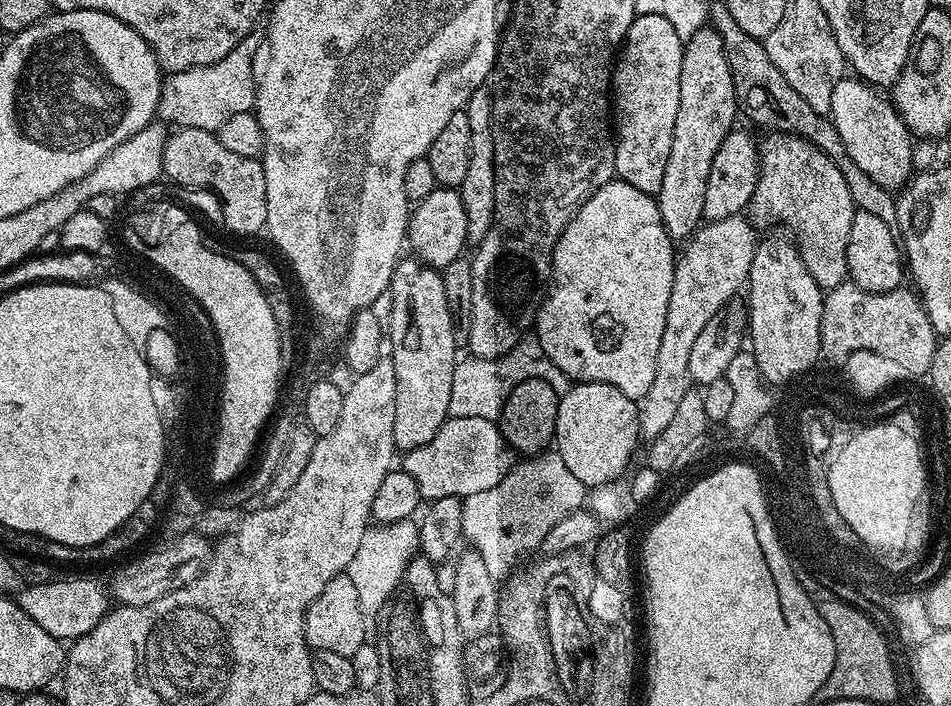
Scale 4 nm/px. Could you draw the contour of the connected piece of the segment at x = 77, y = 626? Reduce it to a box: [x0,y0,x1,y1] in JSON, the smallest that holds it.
[18,576,110,642]

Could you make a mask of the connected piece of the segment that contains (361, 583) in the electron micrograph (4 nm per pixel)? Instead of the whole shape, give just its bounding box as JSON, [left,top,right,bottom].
[347,519,420,622]

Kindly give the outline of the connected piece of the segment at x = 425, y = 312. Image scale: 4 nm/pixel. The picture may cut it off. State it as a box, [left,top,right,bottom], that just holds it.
[386,258,458,453]

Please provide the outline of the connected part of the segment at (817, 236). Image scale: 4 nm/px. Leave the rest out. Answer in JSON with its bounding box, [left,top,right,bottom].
[751,132,858,290]

